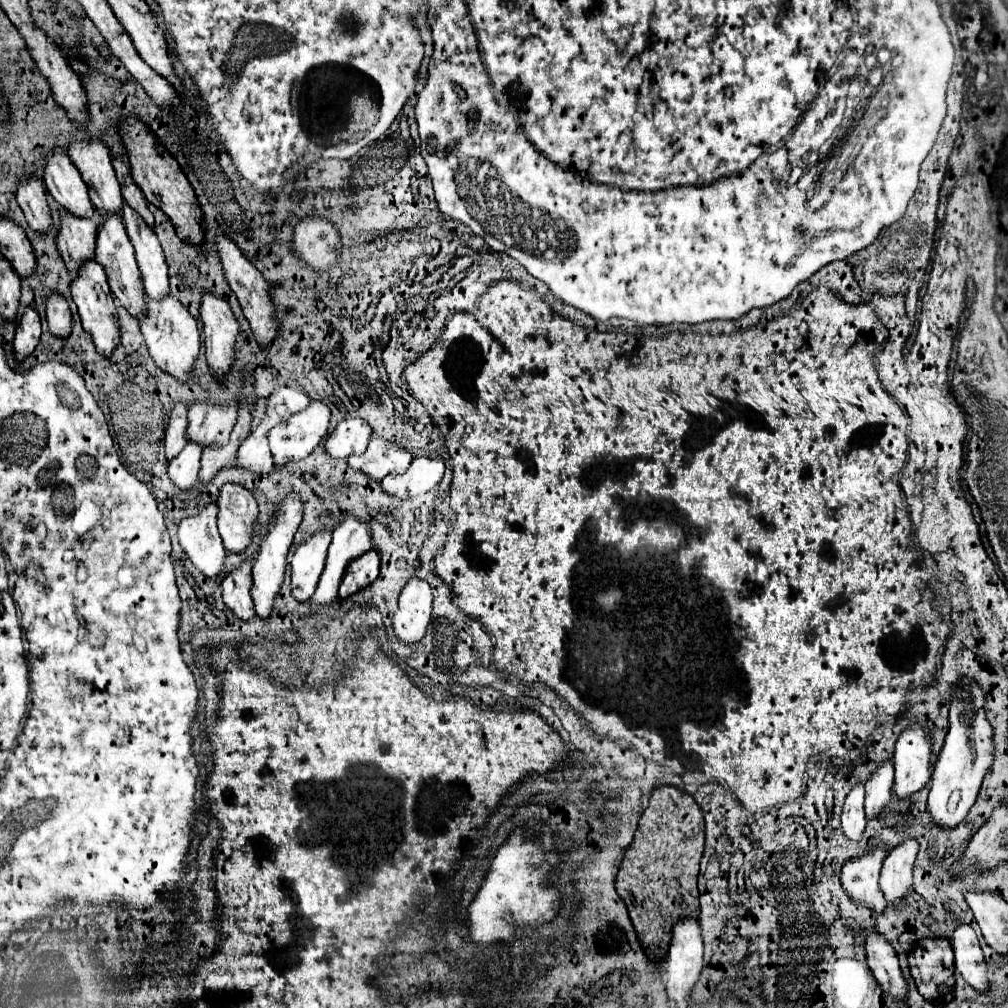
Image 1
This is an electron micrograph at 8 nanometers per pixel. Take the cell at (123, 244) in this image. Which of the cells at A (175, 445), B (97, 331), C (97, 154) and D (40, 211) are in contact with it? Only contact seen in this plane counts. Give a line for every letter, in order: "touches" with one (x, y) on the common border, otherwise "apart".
A: apart
B: touches (106, 280)
C: touches (112, 211)
D: apart

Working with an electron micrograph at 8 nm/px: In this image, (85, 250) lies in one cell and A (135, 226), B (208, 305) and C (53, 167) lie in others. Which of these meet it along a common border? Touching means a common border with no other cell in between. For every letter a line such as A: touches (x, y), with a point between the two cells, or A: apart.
A: apart
B: apart
C: touches (76, 215)

